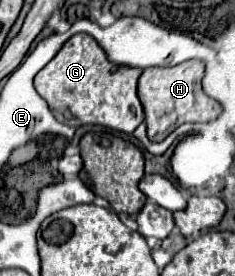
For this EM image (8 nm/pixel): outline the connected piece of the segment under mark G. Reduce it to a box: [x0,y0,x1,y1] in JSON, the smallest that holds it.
[34,34,144,134]

